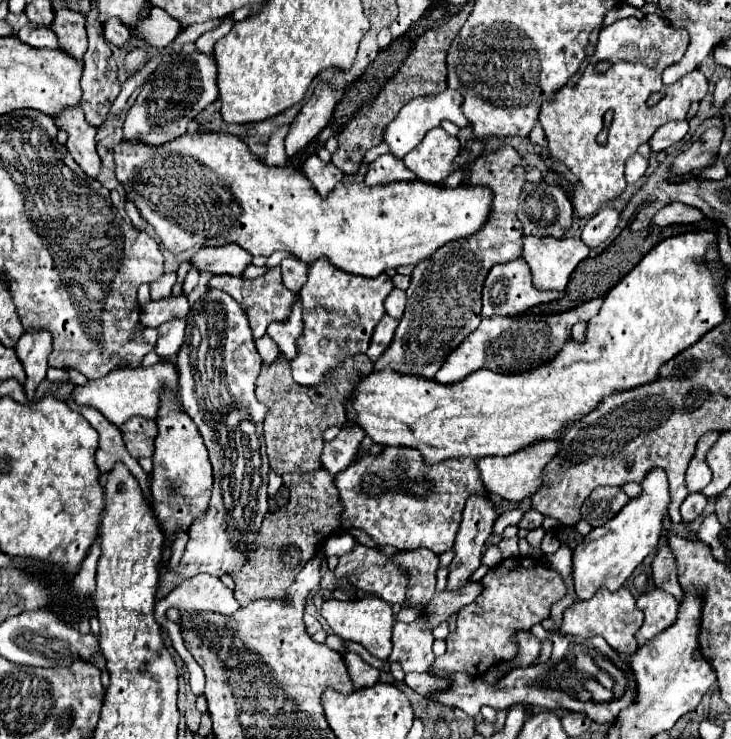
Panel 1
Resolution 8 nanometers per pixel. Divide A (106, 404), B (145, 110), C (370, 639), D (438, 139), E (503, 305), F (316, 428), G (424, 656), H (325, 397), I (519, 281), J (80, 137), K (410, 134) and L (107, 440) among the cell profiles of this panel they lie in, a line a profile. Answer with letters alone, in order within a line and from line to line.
A
B
C
D
E I
F H
G
J
K
L

